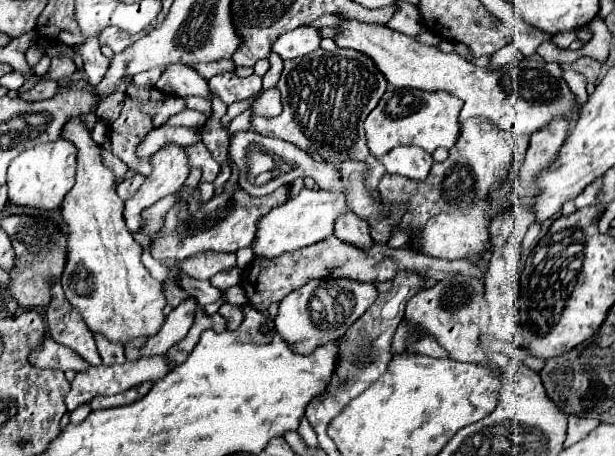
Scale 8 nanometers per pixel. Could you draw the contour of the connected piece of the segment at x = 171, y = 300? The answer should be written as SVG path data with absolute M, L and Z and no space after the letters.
M169 283L169 285L165 287L165 297L167 299L167 304L175 308L181 303L181 299L185 299L185 297L189 297L189 295L187 295L183 289L177 289L177 285Z

